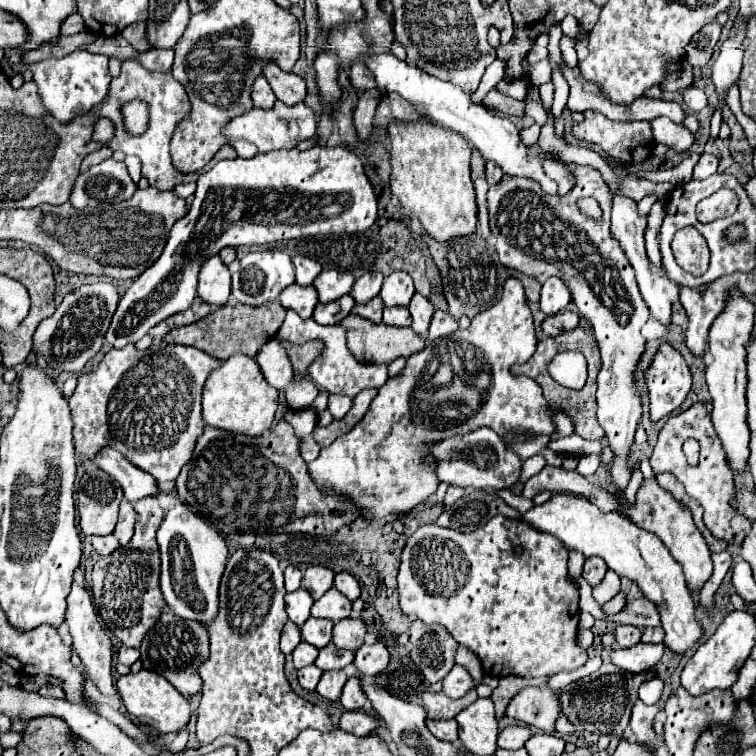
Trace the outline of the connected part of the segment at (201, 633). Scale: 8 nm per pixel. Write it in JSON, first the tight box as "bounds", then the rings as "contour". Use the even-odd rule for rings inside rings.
{"bounds":[141,613,209,697],"contour":[[[163,613],[159,621],[147,631],[141,643],[143,667],[161,673],[185,697],[191,697],[193,693],[201,691],[201,677],[197,669],[203,661],[207,661],[207,657],[209,657],[207,629],[203,625],[197,625],[197,621],[181,621],[181,617],[173,613]]]}

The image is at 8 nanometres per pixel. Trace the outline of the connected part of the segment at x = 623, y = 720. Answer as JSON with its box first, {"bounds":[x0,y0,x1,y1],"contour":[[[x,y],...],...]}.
{"bounds":[561,663,655,737],"contour":[[[603,663],[597,671],[595,681],[583,681],[577,685],[569,685],[565,693],[561,693],[561,711],[563,715],[581,731],[597,733],[597,735],[615,735],[623,737],[625,729],[629,727],[631,709],[637,701],[637,689],[645,679],[655,677],[655,671],[649,669],[641,675],[625,673],[623,669],[617,669],[613,663]]]}

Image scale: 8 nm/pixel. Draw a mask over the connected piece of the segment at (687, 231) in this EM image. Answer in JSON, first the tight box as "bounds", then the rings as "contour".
{"bounds":[671,227,709,275],"contour":[[[693,227],[679,229],[671,243],[677,263],[691,275],[701,275],[709,267],[709,249],[701,233]]]}

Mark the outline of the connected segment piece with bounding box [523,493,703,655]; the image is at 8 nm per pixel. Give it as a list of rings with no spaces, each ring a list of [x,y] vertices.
[[[557,493],[551,497],[551,501],[527,511],[523,515],[523,521],[545,533],[553,533],[565,543],[567,549],[577,549],[585,557],[601,557],[611,571],[637,583],[643,597],[653,601],[659,609],[661,627],[665,631],[663,643],[675,655],[683,655],[699,643],[699,639],[703,637],[703,627],[699,625],[695,615],[695,601],[693,593],[687,587],[683,567],[671,557],[667,547],[655,533],[639,529],[621,513],[603,513],[591,501],[565,493]]]

